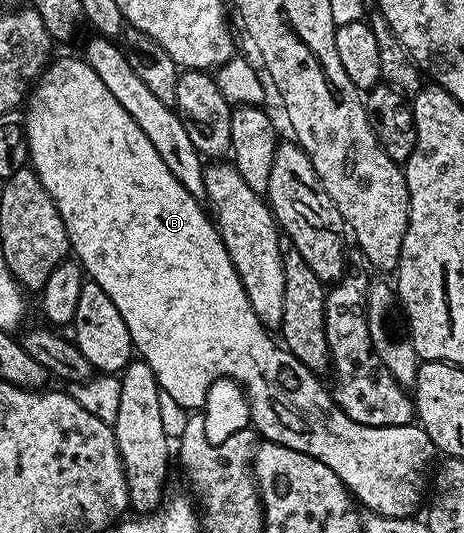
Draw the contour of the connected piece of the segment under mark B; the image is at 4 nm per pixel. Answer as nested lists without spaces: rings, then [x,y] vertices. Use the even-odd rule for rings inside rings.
[[[81,56],[66,57],[63,61],[55,60],[47,64],[42,70],[42,76],[38,78],[24,105],[24,120],[26,122],[26,142],[30,152],[28,161],[35,173],[38,174],[40,183],[44,183],[44,191],[52,195],[56,207],[60,211],[60,219],[64,219],[66,234],[70,240],[70,247],[73,256],[79,265],[82,266],[85,276],[91,281],[95,281],[100,287],[104,287],[104,295],[116,303],[116,311],[120,311],[120,319],[124,319],[124,327],[128,327],[131,346],[136,350],[137,356],[152,367],[152,371],[158,380],[158,388],[163,393],[172,395],[180,407],[188,411],[198,411],[203,408],[209,388],[214,381],[222,378],[230,378],[238,382],[245,390],[246,397],[250,402],[250,420],[259,438],[280,443],[284,447],[292,447],[292,451],[300,451],[304,455],[312,455],[312,459],[320,459],[324,467],[331,469],[350,490],[355,502],[359,506],[365,507],[371,513],[379,513],[385,517],[414,517],[417,514],[418,504],[423,501],[428,493],[428,478],[432,473],[432,466],[435,464],[434,456],[436,450],[432,439],[426,434],[421,424],[411,423],[408,425],[397,425],[396,427],[372,427],[364,423],[356,423],[356,419],[348,419],[344,411],[334,401],[334,394],[329,388],[321,385],[319,374],[309,369],[300,359],[291,355],[290,350],[283,347],[277,340],[273,341],[271,334],[265,325],[256,319],[256,311],[252,311],[252,303],[248,303],[248,295],[244,295],[244,287],[240,283],[240,275],[236,275],[236,267],[232,267],[232,259],[224,247],[222,237],[218,233],[218,226],[214,224],[211,214],[204,208],[203,202],[194,197],[168,171],[168,163],[160,159],[156,147],[148,143],[148,135],[140,131],[140,127],[120,107],[120,103],[104,87],[100,75],[92,71],[92,67]]]

